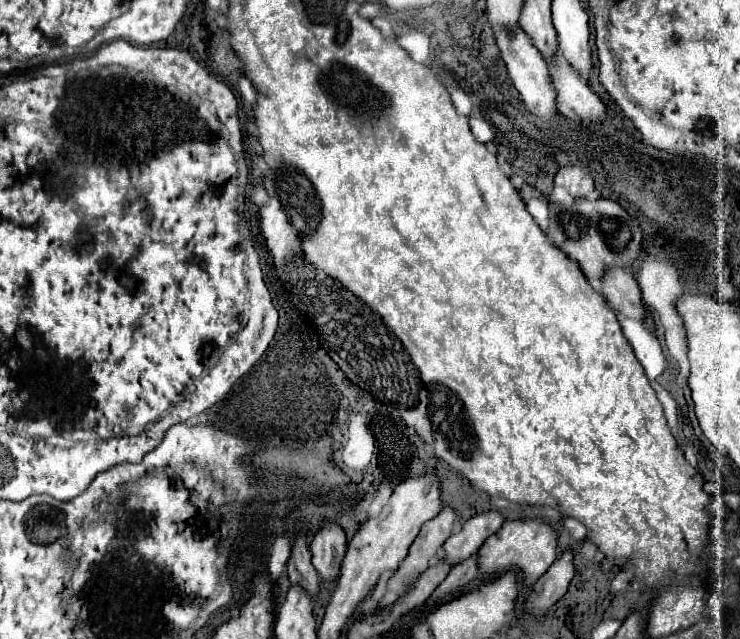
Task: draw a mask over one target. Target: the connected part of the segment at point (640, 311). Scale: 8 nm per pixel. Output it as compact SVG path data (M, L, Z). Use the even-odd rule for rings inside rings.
M611 270L603 278L603 296L615 308L627 318L643 320L645 308L641 300L641 290L637 280L627 270Z

